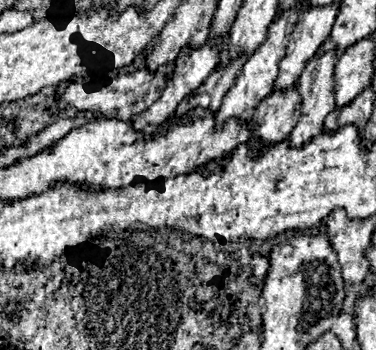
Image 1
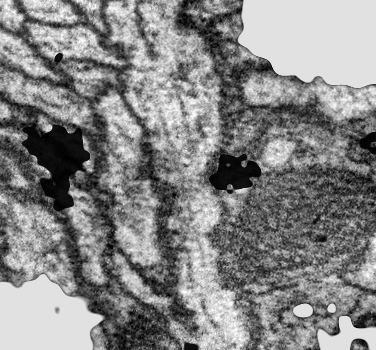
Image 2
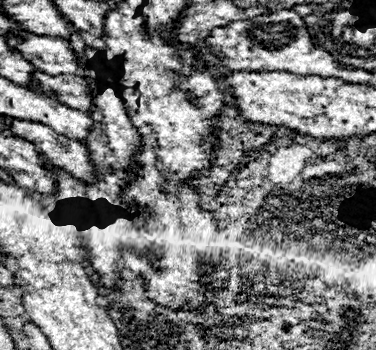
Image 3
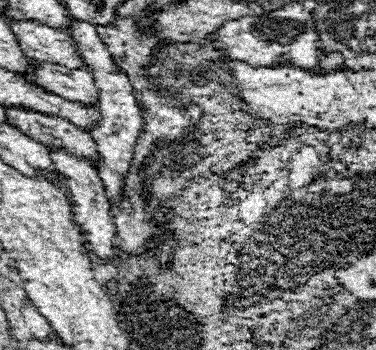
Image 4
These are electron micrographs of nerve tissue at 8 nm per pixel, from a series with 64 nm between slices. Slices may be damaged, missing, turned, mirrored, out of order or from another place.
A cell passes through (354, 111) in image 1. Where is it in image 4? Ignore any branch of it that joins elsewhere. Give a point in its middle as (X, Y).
(96, 7)

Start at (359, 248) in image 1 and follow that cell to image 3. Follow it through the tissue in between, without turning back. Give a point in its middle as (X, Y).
(203, 15)

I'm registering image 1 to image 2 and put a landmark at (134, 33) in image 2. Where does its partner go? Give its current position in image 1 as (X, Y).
(324, 145)

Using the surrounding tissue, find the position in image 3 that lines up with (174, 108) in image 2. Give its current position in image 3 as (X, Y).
(182, 120)

